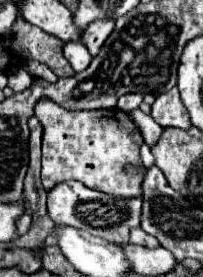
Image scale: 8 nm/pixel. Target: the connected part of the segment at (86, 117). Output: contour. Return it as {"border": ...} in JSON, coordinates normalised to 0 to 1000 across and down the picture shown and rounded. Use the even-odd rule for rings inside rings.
{"border":[[[202,357],[172,379],[172,422],[212,451],[212,675],[241,690],[281,661],[379,646],[438,682],[478,682],[498,697],[537,697],[557,711],[685,711],[695,704],[695,639],[645,639],[606,617],[616,588],[695,588],[685,531],[704,516],[685,458],[645,437],[645,422],[596,394],[478,394],[478,401],[340,401],[300,394],[281,372]]]}

